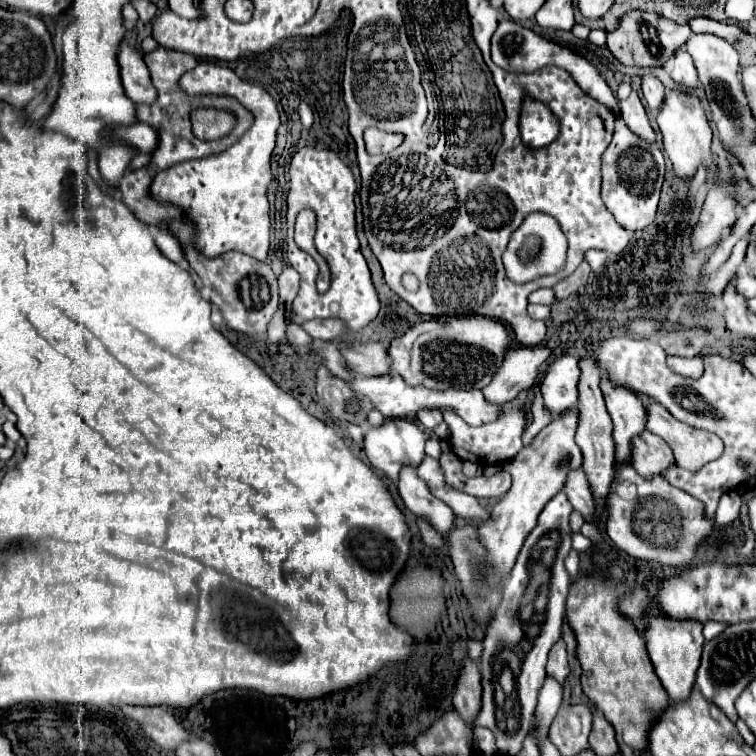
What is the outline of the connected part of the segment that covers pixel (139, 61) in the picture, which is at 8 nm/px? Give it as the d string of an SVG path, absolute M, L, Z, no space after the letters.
M121 43L117 59L125 95L133 103L153 103L157 99L157 89L151 85L149 69L143 63L143 57L139 57L139 53L133 51L127 43Z

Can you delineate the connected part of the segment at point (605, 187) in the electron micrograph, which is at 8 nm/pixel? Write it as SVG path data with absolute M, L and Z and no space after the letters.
M617 119L613 141L603 153L601 199L619 225L623 225L629 231L637 231L649 227L655 221L663 173L665 173L665 159L661 149L631 133L625 121Z

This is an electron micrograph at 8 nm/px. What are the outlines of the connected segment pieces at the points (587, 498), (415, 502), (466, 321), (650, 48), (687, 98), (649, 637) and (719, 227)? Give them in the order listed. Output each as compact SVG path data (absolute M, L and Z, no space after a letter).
M575 469L569 473L567 481L565 481L565 487L563 487L569 503L573 505L573 509L577 509L583 519L589 523L593 521L593 513L595 513L595 501L593 501L593 495L591 495L591 489L589 489L589 483L587 483L587 477L581 469Z
M405 467L399 475L399 497L403 499L405 507L427 521L439 535L447 535L455 527L455 513L449 505L439 501L431 495L427 485L417 477L417 469Z
M441 317L417 323L405 335L395 339L387 353L391 357L391 369L401 375L407 385L423 385L427 389L481 389L495 377L513 341L509 327L493 317Z
M631 11L625 15L617 27L617 31L607 33L607 47L615 55L615 59L629 67L663 67L675 51L679 51L687 39L693 35L689 25L679 25L671 19L663 19L655 13L645 11Z
M667 91L665 103L657 113L657 125L663 135L663 149L673 163L673 171L679 179L689 181L697 173L701 165L709 169L709 173L717 173L717 163L711 155L711 127L707 123L705 111L695 95L681 93L681 91Z
M653 607L653 613L649 611L645 613L645 623L647 623L647 631L645 631L647 653L655 667L655 673L661 679L671 701L683 703L685 697L691 695L693 685L695 685L695 673L699 669L701 651L703 651L703 635L701 635L703 625L697 621L667 619L663 613L655 611L655 607Z
M717 183L711 187L711 191L705 197L699 221L693 227L693 233L689 235L693 251L701 251L713 245L721 237L721 233L735 223L735 205L737 201L733 199L731 185Z

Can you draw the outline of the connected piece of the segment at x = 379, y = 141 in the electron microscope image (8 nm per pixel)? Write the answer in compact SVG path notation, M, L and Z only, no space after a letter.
M369 127L365 131L365 143L371 155L383 155L383 153L391 153L393 149L397 149L403 143L403 135Z

